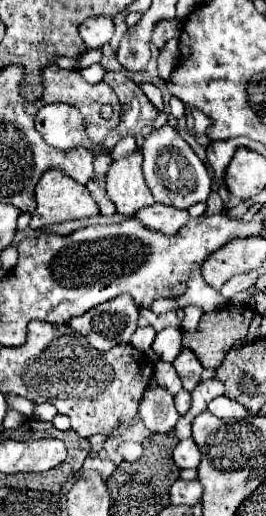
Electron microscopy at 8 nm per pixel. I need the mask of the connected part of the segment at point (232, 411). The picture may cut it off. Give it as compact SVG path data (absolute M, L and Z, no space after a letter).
M219 396L209 402L209 412L219 418L245 418L249 412L235 400L229 400L225 396Z

